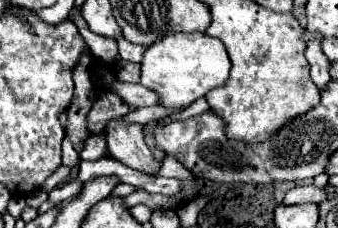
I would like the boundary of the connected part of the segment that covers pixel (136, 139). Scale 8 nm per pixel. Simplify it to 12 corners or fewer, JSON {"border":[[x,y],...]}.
{"border":[[121,119],[107,125],[107,147],[113,159],[155,175],[155,159],[141,125]]}

